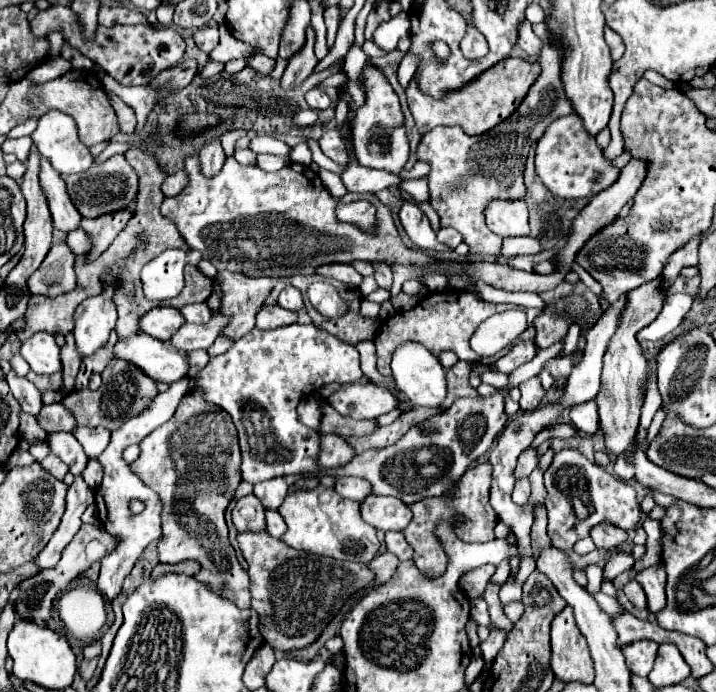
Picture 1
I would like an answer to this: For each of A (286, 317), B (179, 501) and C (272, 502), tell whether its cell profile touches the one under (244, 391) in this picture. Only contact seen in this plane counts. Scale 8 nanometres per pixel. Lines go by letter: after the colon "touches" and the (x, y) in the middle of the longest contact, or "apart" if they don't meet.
A: touches (275, 328)
B: touches (232, 422)
C: touches (269, 479)

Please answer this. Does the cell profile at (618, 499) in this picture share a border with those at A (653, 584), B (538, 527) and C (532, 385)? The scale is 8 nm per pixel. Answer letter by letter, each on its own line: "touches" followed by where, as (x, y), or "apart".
A: apart
B: touches (547, 524)
C: apart

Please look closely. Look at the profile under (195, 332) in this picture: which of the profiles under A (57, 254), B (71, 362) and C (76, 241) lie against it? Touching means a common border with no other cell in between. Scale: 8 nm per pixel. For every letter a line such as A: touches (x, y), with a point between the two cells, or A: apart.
A: apart
B: apart
C: apart

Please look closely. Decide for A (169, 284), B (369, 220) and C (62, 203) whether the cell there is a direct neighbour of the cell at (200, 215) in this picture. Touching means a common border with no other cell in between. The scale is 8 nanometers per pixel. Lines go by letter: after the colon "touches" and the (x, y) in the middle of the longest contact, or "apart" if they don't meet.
A: touches (197, 251)
B: touches (355, 224)
C: apart

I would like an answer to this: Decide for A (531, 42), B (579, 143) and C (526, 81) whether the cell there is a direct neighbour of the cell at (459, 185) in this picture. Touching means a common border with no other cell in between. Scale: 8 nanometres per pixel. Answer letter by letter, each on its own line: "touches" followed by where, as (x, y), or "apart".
A: touches (541, 48)
B: touches (551, 124)
C: touches (500, 121)

